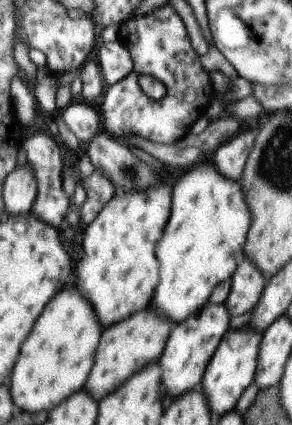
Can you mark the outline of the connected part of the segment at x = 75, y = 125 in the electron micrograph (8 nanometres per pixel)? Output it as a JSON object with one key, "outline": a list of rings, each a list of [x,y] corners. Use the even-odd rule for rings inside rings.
{"outline":[[[71,103],[60,115],[82,144],[88,145],[104,129],[99,109],[91,103]]]}

